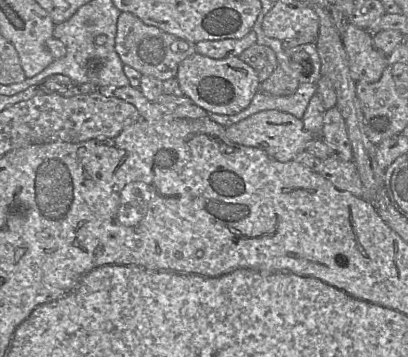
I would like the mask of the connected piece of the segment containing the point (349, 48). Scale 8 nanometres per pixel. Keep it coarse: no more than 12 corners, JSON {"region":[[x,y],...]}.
{"region":[[349,24],[343,44],[353,79],[379,81],[387,56]]}

